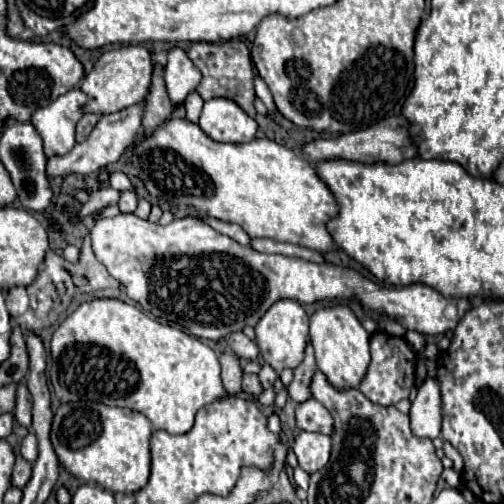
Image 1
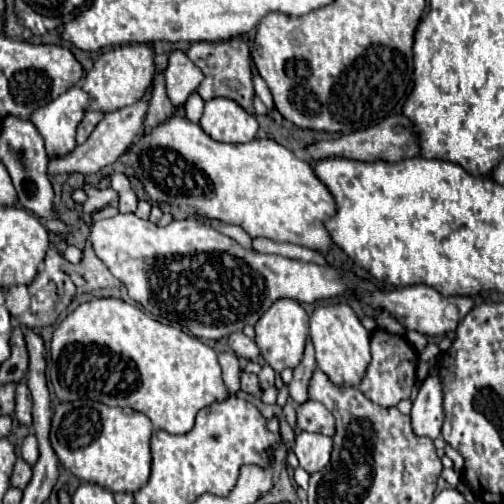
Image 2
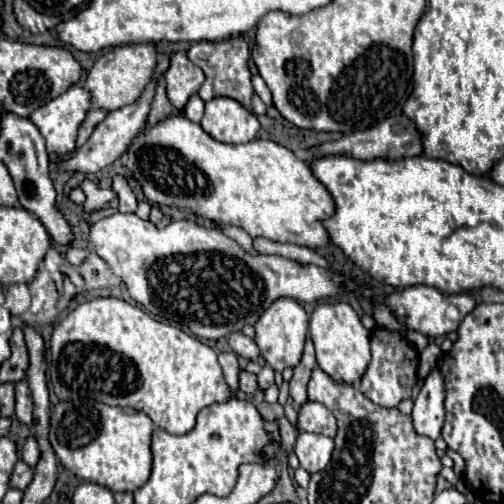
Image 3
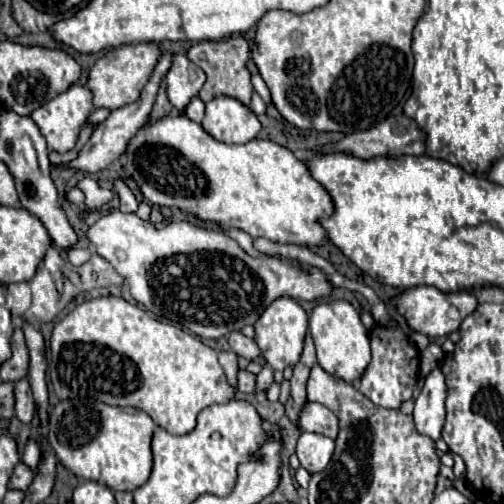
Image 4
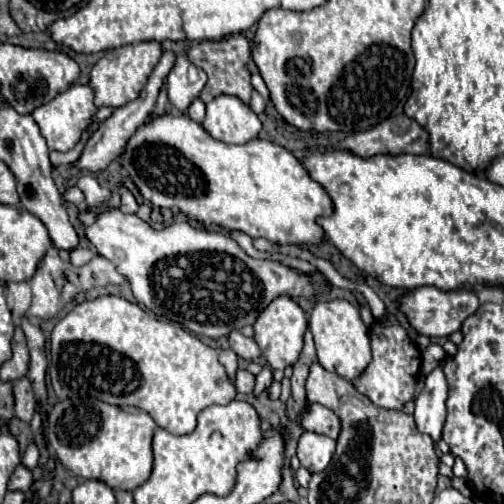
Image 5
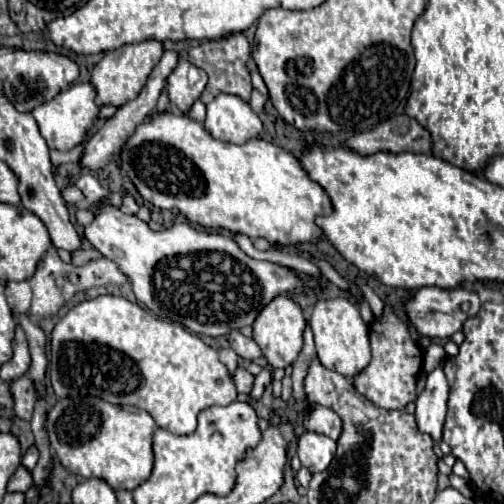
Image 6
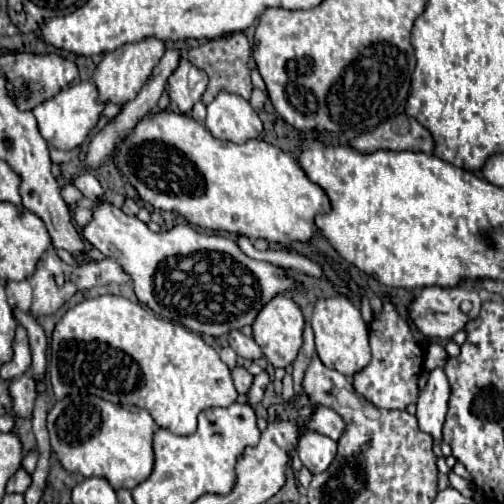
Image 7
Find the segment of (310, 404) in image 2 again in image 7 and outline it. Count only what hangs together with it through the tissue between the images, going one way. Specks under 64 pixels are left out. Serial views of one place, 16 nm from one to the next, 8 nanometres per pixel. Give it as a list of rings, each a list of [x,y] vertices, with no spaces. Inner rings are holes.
[[[318,406],[316,412],[312,414],[312,420],[306,424],[306,428],[316,430],[332,440],[340,440],[340,436],[344,434],[344,420],[340,414],[336,414],[332,408],[326,406]]]

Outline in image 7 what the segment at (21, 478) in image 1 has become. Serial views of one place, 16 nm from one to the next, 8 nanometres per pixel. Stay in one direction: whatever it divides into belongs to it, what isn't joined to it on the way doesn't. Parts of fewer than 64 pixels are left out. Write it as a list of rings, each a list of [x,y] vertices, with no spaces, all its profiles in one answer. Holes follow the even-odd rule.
[[[20,468],[20,470],[10,478],[10,482],[8,482],[8,486],[6,486],[6,494],[24,494],[24,492],[28,490],[30,482],[32,482],[32,478],[26,474],[24,468]]]

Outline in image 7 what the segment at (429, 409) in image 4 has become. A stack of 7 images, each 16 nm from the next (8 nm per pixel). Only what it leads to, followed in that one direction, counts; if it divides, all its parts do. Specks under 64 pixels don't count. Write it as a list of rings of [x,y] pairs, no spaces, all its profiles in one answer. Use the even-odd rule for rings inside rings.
[[[442,368],[432,370],[418,398],[416,418],[418,418],[420,430],[428,432],[434,440],[442,438],[442,426],[444,426],[450,394],[452,394],[452,386],[448,384],[444,370]]]

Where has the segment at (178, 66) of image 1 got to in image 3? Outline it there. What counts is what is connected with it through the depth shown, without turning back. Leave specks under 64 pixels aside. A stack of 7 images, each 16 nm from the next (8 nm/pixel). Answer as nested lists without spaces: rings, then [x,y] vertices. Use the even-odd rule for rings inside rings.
[[[180,52],[172,54],[170,68],[164,78],[166,78],[168,98],[170,98],[172,106],[178,110],[184,110],[190,96],[198,94],[200,86],[206,80],[204,72],[198,66],[194,66],[186,54],[180,54]]]

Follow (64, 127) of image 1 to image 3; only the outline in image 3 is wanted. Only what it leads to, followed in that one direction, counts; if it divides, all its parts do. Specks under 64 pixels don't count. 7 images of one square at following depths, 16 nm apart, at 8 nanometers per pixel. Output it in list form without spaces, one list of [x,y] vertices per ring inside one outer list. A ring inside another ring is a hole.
[[[74,84],[56,100],[32,112],[32,122],[38,126],[46,140],[48,152],[66,154],[74,150],[78,130],[92,110],[92,96],[84,86]]]

